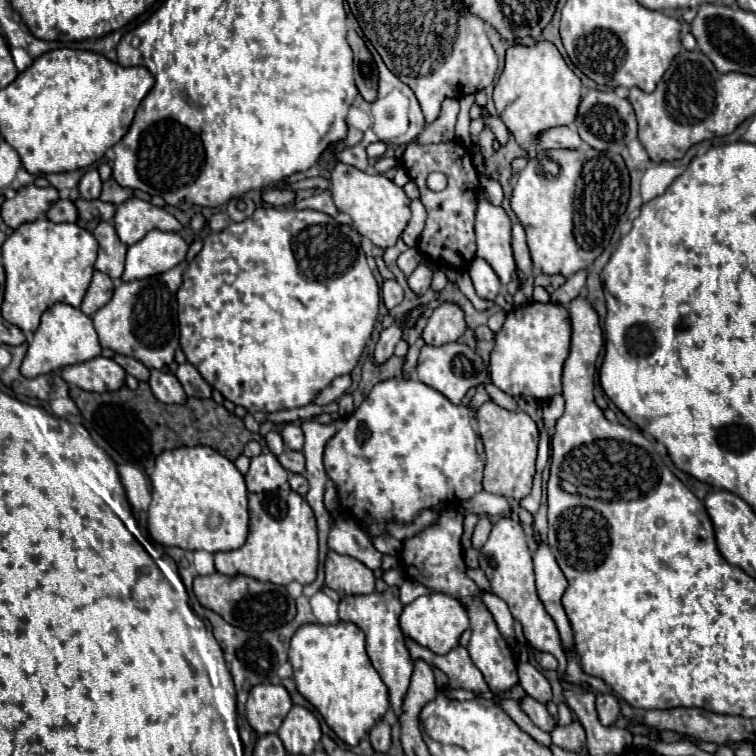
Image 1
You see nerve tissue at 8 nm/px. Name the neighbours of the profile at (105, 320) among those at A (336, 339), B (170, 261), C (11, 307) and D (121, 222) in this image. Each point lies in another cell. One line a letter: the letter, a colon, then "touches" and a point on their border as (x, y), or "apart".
A: touches (181, 283)
B: touches (154, 275)
C: apart
D: apart

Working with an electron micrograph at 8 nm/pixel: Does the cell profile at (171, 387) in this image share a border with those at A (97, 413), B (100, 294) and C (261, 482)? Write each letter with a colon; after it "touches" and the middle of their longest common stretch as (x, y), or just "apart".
A: touches (161, 400)
B: apart
C: apart

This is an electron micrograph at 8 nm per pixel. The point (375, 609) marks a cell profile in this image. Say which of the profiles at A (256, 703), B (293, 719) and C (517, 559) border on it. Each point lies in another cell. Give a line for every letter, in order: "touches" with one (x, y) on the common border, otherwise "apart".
A: apart
B: apart
C: apart

